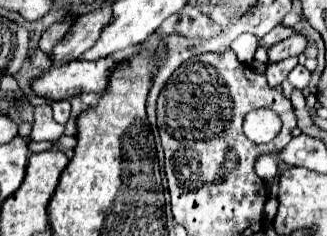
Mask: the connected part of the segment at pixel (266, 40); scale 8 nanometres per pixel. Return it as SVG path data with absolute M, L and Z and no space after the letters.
M277 25L267 37L263 37L263 47L267 49L267 47L271 47L273 43L277 43L277 41L281 41L281 39L285 39L285 37L289 37L289 35L293 35L295 33L295 29L293 27L285 27L285 25Z

